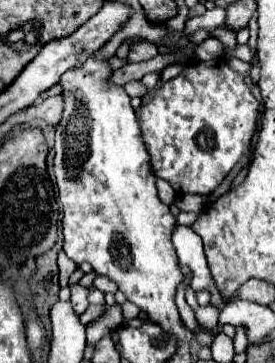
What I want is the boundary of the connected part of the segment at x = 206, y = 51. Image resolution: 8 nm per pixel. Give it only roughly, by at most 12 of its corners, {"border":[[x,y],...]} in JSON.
{"border":[[207,38],[199,48],[197,60],[223,58],[223,42]]}

